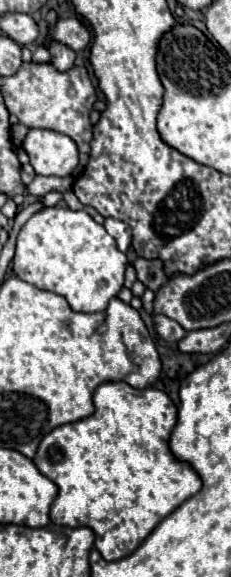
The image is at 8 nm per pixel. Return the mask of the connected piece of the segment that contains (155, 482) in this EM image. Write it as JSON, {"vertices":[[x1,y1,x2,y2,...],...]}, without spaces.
{"vertices":[[104,382,100,384,96,390,94,390,94,406,96,406,96,412,88,418,82,418,78,422,72,422,72,424,64,424,64,426,58,426,54,428,50,434,46,434,36,450,36,456,34,456,34,464,36,468,46,476,50,478,56,486,58,486,58,496,56,500,52,502,52,508,50,508,50,520,52,524,56,526,68,526,68,528,80,528,80,526,86,526,90,528,94,534,96,534,96,550,102,554,104,560,122,560,126,556,130,556,144,540,146,536,170,514,174,512,182,502,186,502,188,498,192,498,194,494,198,494,198,490,202,488,202,482,198,478,198,474,184,462,178,462,170,448,168,448,168,438,170,438,170,432,176,424,176,406,172,404,172,400,162,392,162,390,156,390,156,388,144,388,144,390,136,390,132,386,128,386,126,382]]}

